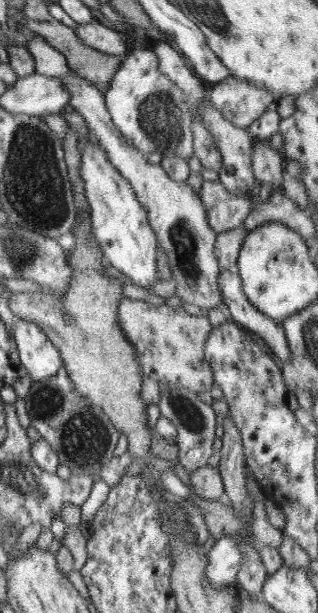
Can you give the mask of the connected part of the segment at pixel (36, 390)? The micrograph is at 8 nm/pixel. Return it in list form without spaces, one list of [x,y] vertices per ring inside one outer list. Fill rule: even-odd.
[[[66,366],[45,381],[32,382],[25,398],[25,408],[30,417],[30,426],[35,427],[56,451],[59,464],[76,475],[94,475],[113,459],[120,433],[103,409],[96,407],[88,398],[82,396],[70,380]]]

